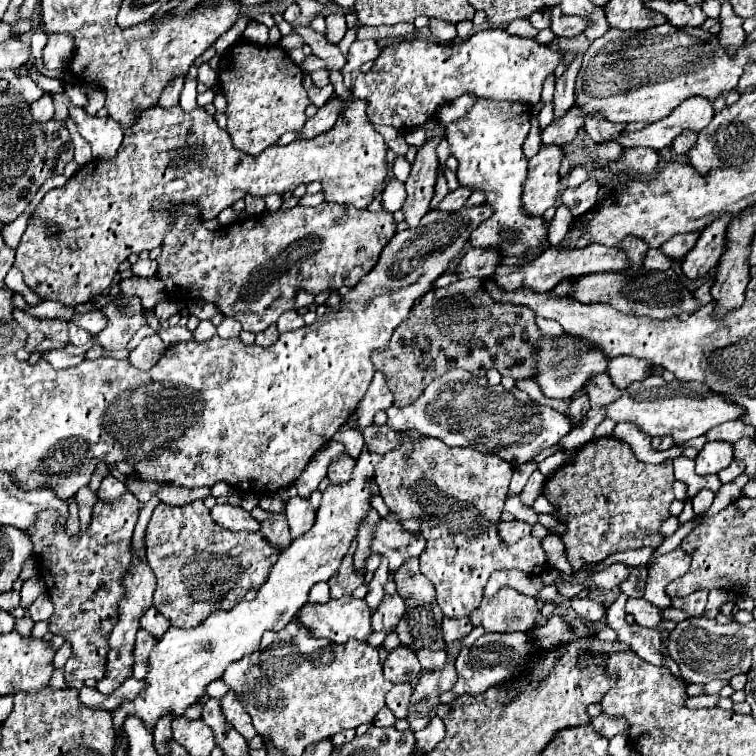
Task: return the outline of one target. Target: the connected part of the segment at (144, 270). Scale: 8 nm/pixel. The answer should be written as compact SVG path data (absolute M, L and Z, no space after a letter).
M147 258L147 260L137 260L135 264L131 264L131 270L133 270L133 274L135 276L155 276L155 272L157 272L157 262L155 260L151 260L151 258Z

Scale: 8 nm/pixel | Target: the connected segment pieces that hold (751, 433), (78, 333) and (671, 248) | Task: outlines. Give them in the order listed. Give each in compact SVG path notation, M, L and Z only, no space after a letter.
M731 420L725 422L709 432L705 432L707 440L725 440L725 442L737 442L741 438L755 438L755 430L747 424L741 424L741 420Z
M69 324L69 342L73 346L85 346L87 342L91 342L91 334L85 332L83 328L77 328L77 326Z
M689 232L689 234L677 234L673 238L669 238L665 244L661 244L661 252L665 252L667 258L683 258L693 244L697 242L699 232Z

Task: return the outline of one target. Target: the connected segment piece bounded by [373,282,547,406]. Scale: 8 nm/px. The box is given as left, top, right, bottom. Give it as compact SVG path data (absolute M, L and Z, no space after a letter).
M467 282L429 290L409 312L409 320L397 326L389 348L373 352L373 364L387 378L395 406L409 406L437 376L451 368L463 368L473 376L485 376L489 368L515 380L537 378L535 344L547 338L535 322L531 308L493 300L483 284L469 292Z

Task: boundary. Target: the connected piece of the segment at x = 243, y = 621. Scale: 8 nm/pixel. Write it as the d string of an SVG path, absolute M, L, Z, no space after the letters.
M363 448L361 456L357 458L353 478L345 484L325 488L313 528L305 532L301 538L293 540L291 546L279 556L277 564L269 572L267 582L257 590L257 596L251 602L241 600L231 610L217 610L195 628L183 630L171 626L163 634L163 638L157 640L157 646L147 658L147 690L141 696L137 696L135 702L125 702L113 714L113 724L117 732L123 734L121 726L125 716L141 718L149 730L153 730L157 718L163 714L181 716L187 706L191 706L205 694L205 686L209 682L221 678L221 674L231 662L247 656L249 652L255 652L263 632L281 630L295 618L299 608L307 602L307 594L313 588L313 584L329 580L329 576L339 568L341 558L345 556L357 532L357 524L371 508L371 492L367 490L365 480L373 478L373 468L379 460L381 454L371 454L367 452L367 448Z

